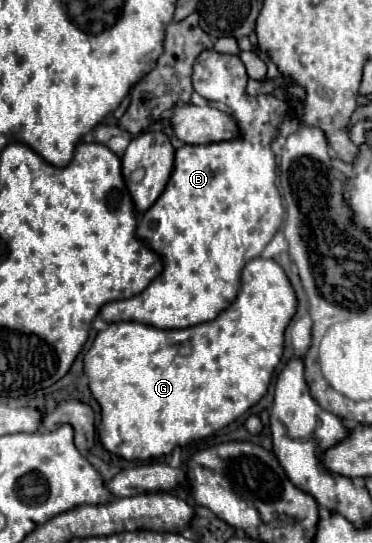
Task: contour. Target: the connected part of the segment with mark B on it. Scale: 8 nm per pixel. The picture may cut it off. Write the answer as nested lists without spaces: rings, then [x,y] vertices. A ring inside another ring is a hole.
[[[204,50],[194,62],[194,90],[210,102],[222,102],[230,106],[232,116],[238,120],[252,120],[252,130],[246,130],[246,124],[240,124],[242,134],[234,140],[202,144],[202,146],[182,146],[174,154],[174,174],[160,194],[160,198],[144,212],[138,222],[138,238],[154,250],[164,264],[164,270],[150,286],[128,298],[104,304],[100,308],[100,318],[106,322],[114,320],[134,320],[150,324],[154,328],[188,328],[202,322],[214,320],[224,308],[228,308],[240,288],[240,272],[244,264],[252,258],[258,258],[264,246],[272,240],[282,224],[282,196],[276,188],[276,156],[270,150],[272,140],[278,134],[282,118],[292,116],[288,100],[278,100],[274,94],[246,94],[248,74],[238,56],[220,54],[216,50]]]

